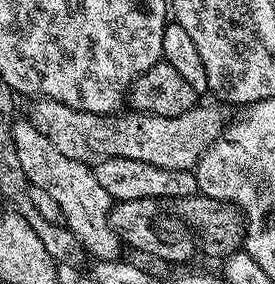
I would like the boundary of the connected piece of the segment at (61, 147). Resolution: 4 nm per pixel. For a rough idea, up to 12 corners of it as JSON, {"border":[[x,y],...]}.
{"border":[[43,97],[30,122],[62,157],[190,171],[225,130],[178,117],[86,113]]}

